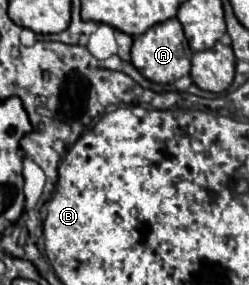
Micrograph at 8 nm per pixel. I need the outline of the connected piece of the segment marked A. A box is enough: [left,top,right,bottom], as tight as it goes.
[132,18,192,84]

